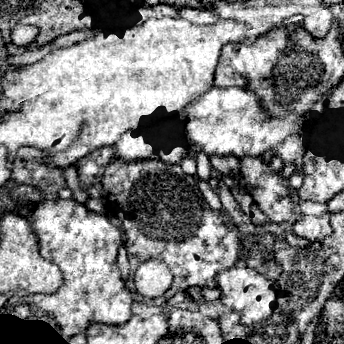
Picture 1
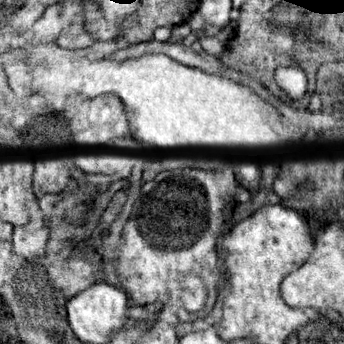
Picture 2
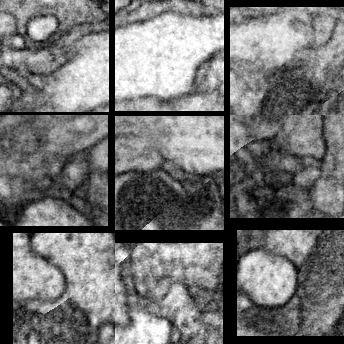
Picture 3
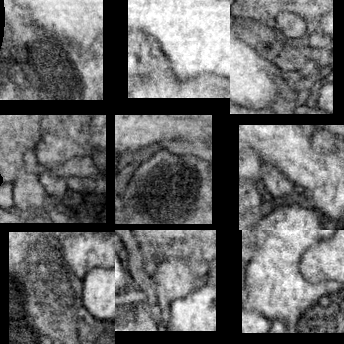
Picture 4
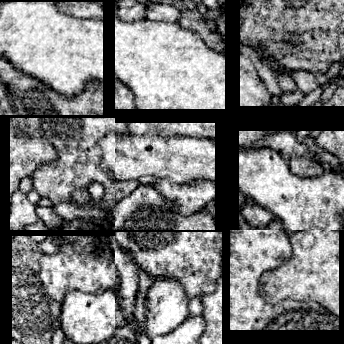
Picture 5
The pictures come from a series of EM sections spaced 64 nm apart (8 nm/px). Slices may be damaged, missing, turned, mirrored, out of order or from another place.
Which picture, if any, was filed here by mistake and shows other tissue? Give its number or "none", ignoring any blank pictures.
none

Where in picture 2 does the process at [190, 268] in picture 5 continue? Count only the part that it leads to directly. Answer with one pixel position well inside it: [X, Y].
[172, 229]

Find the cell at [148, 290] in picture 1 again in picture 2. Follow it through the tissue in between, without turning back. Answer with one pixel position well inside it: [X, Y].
[193, 294]

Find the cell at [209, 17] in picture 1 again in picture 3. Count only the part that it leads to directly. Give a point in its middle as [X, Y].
[187, 9]

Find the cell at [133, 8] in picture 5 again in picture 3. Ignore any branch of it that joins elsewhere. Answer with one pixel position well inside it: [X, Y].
[214, 4]

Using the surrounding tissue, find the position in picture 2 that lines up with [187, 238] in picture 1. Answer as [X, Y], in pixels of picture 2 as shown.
[154, 248]

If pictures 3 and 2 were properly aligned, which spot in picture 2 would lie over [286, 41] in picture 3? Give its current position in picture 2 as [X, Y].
[52, 86]

